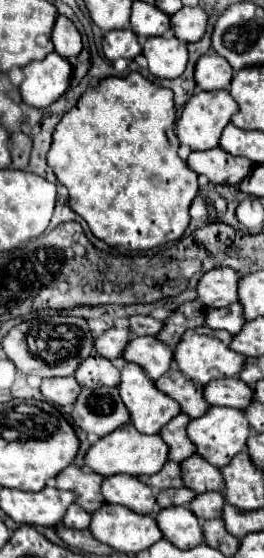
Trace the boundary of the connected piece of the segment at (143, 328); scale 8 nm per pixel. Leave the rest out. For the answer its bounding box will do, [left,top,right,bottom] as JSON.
[130,316,162,336]

